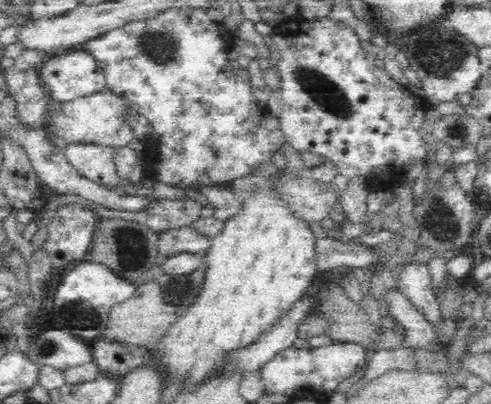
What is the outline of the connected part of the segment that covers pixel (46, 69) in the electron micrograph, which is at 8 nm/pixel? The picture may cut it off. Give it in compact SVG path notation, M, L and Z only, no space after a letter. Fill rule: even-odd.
M76 52L70 56L52 55L49 62L42 68L42 77L47 83L47 90L52 89L54 95L67 101L90 96L109 89L105 73L99 68L96 60L87 52Z

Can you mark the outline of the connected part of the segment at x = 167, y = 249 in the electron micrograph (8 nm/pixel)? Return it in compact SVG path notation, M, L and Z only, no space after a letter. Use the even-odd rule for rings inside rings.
M182 226L155 231L158 237L158 250L168 256L175 252L193 252L204 258L214 242L214 230L209 234L200 232L196 226Z

